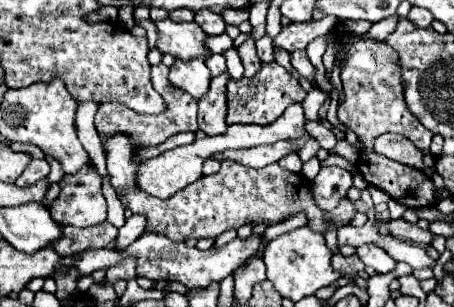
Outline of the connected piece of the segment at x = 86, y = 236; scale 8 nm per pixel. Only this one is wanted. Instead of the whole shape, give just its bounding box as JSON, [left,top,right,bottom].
[52,222,118,256]

